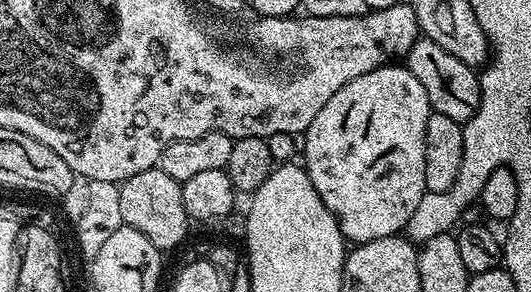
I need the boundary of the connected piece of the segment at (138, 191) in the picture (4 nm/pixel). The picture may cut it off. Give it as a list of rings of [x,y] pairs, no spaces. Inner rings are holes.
[[[159,166],[131,174],[131,178],[122,180],[117,189],[120,223],[126,228],[139,230],[139,234],[143,234],[157,248],[168,250],[179,247],[191,227],[189,215],[183,206],[181,185],[182,181],[171,178],[171,174]]]

